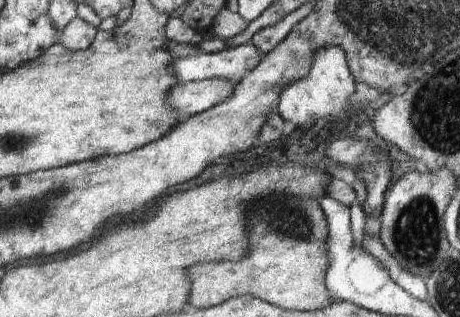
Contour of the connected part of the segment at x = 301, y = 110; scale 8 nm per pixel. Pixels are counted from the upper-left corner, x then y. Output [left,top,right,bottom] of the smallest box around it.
[276,45,357,132]

